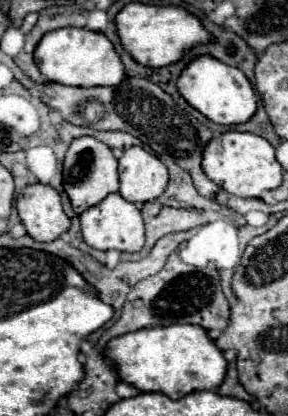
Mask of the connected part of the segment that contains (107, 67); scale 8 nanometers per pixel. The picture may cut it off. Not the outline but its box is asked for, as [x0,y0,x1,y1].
[34,28,126,86]

